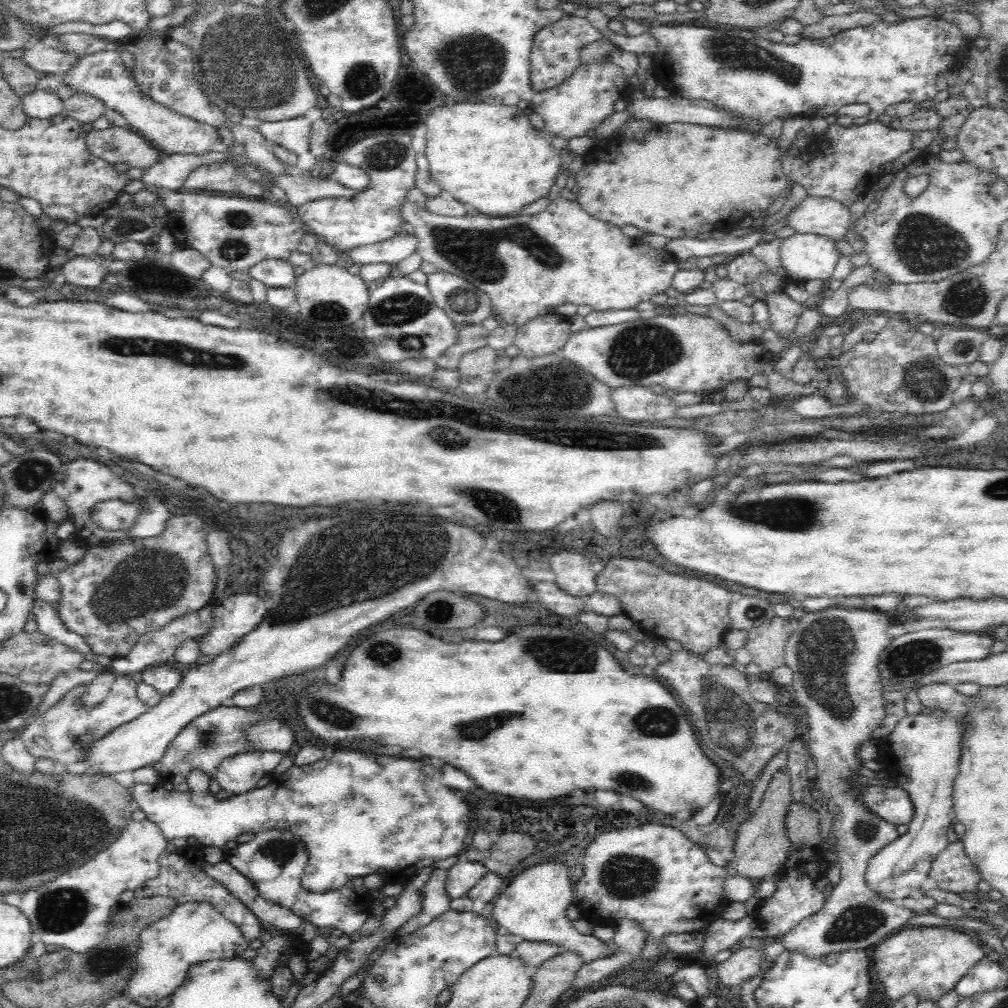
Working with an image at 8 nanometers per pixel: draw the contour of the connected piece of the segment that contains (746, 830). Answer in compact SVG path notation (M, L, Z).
M786 769L773 776L758 808L751 813L751 817L738 828L736 844L734 844L735 859L728 866L729 874L746 876L755 882L777 874L788 860L788 852L793 842L786 834L786 816L790 812L791 778Z

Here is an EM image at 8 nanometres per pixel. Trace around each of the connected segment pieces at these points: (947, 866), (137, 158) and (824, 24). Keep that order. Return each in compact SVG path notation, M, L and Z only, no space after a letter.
M963 842L948 843L932 861L928 878L934 880L936 889L954 894L978 891L983 880L973 862L966 856Z
M108 127L104 130L91 129L84 137L86 150L97 159L108 164L126 164L146 172L163 154L151 142L128 127Z
M869 11L823 16L818 24L802 25L802 32L799 36L806 39L826 39L843 30L860 26L872 26L872 24L880 24L882 21L880 15Z

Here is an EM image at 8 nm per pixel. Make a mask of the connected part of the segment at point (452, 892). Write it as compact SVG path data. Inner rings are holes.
M463 858L447 872L446 893L448 899L454 901L467 897L470 890L487 874L487 869L482 862Z

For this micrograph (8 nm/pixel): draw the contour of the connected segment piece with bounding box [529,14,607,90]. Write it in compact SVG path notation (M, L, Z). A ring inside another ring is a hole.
M568 14L556 22L545 24L532 36L532 50L530 50L530 81L536 90L552 88L563 82L579 66L579 53L593 44L607 40L606 34L592 26L586 17Z

